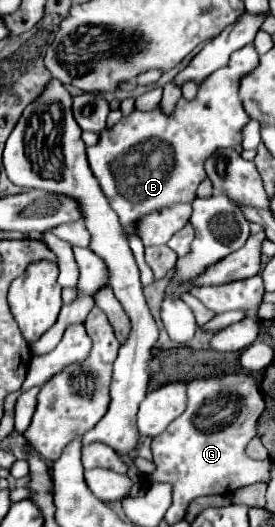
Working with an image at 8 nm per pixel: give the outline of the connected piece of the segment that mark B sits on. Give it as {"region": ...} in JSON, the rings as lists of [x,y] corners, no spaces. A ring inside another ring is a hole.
{"region":[[[250,43],[238,49],[226,67],[206,77],[192,101],[180,97],[170,115],[162,111],[162,105],[156,105],[152,111],[134,109],[114,127],[102,129],[98,143],[86,149],[90,169],[128,233],[130,249],[142,273],[142,285],[152,283],[154,275],[144,261],[144,245],[136,233],[136,221],[146,217],[146,213],[164,209],[166,205],[192,203],[198,185],[206,179],[206,157],[218,149],[238,147],[242,143],[242,129],[248,125],[250,115],[242,109],[238,85],[244,75],[250,75],[250,71],[258,67],[258,63],[258,53]]]}

